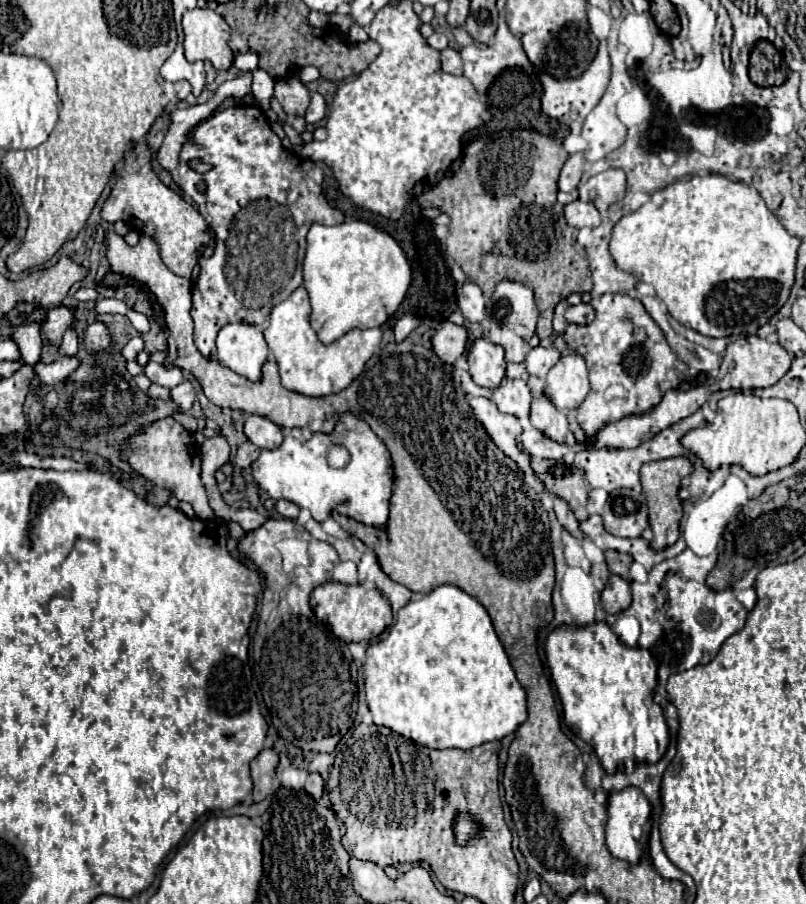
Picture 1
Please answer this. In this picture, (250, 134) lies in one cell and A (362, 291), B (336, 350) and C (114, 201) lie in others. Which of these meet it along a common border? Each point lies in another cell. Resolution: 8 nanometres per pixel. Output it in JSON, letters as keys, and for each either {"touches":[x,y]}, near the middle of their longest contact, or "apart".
{"A":{"touches":[306,243]},"B":{"touches":[279,303]},"C":{"touches":[197,209]}}

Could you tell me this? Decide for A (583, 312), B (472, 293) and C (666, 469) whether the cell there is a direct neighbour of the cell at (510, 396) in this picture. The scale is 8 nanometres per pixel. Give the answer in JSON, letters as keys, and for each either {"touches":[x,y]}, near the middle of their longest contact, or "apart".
{"A":"apart","B":"apart","C":"apart"}

